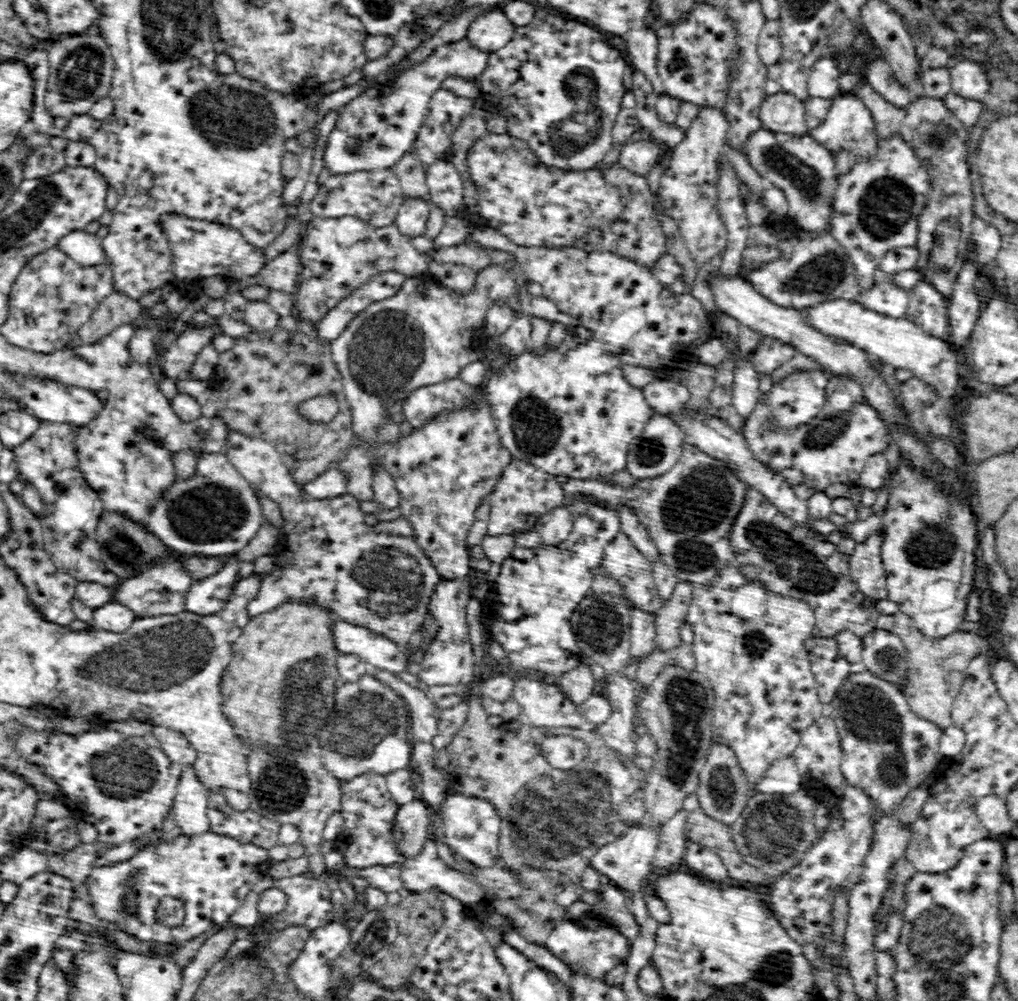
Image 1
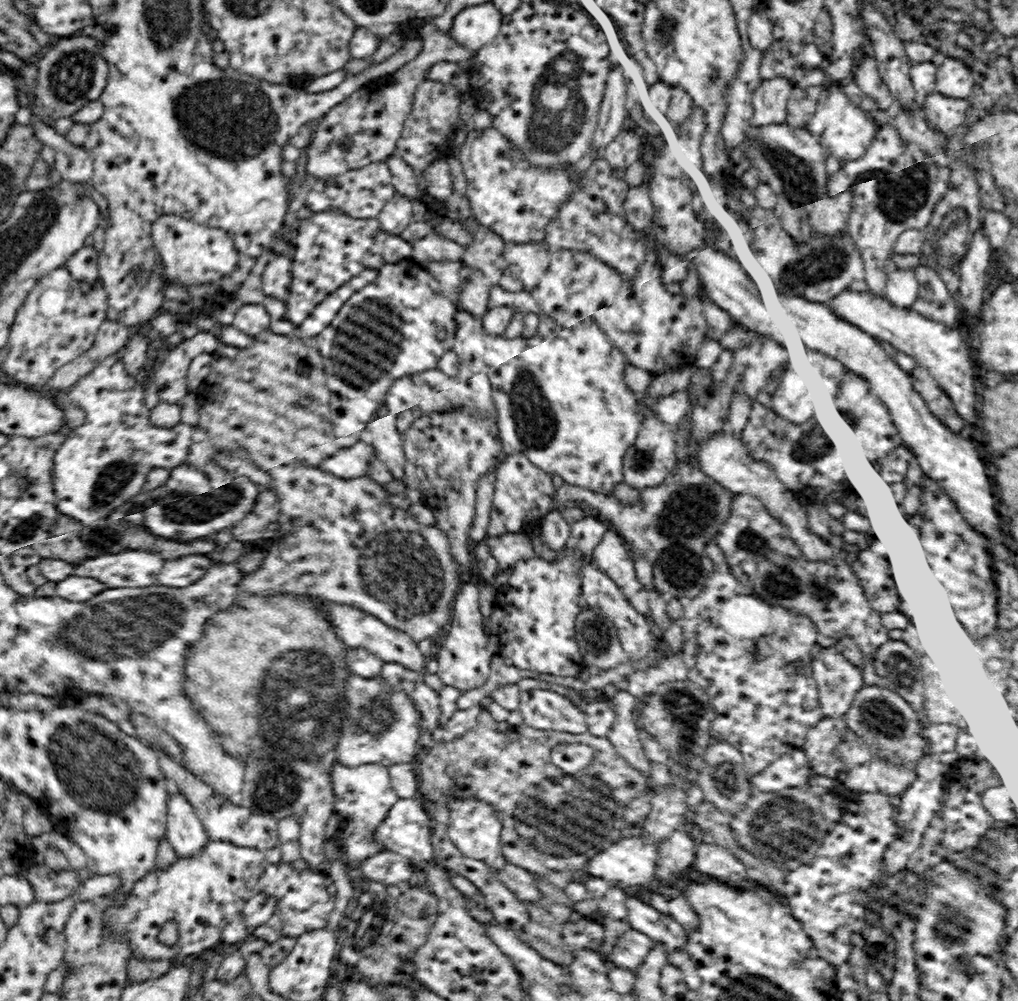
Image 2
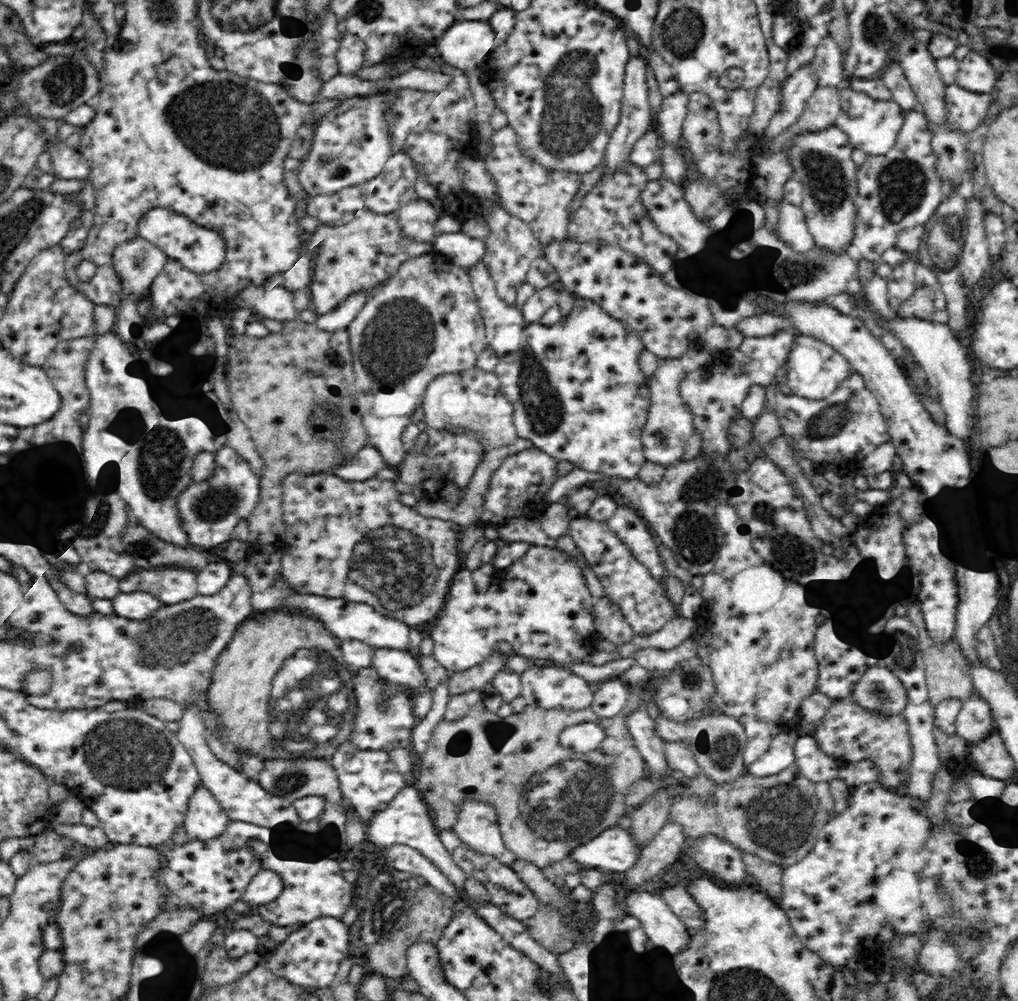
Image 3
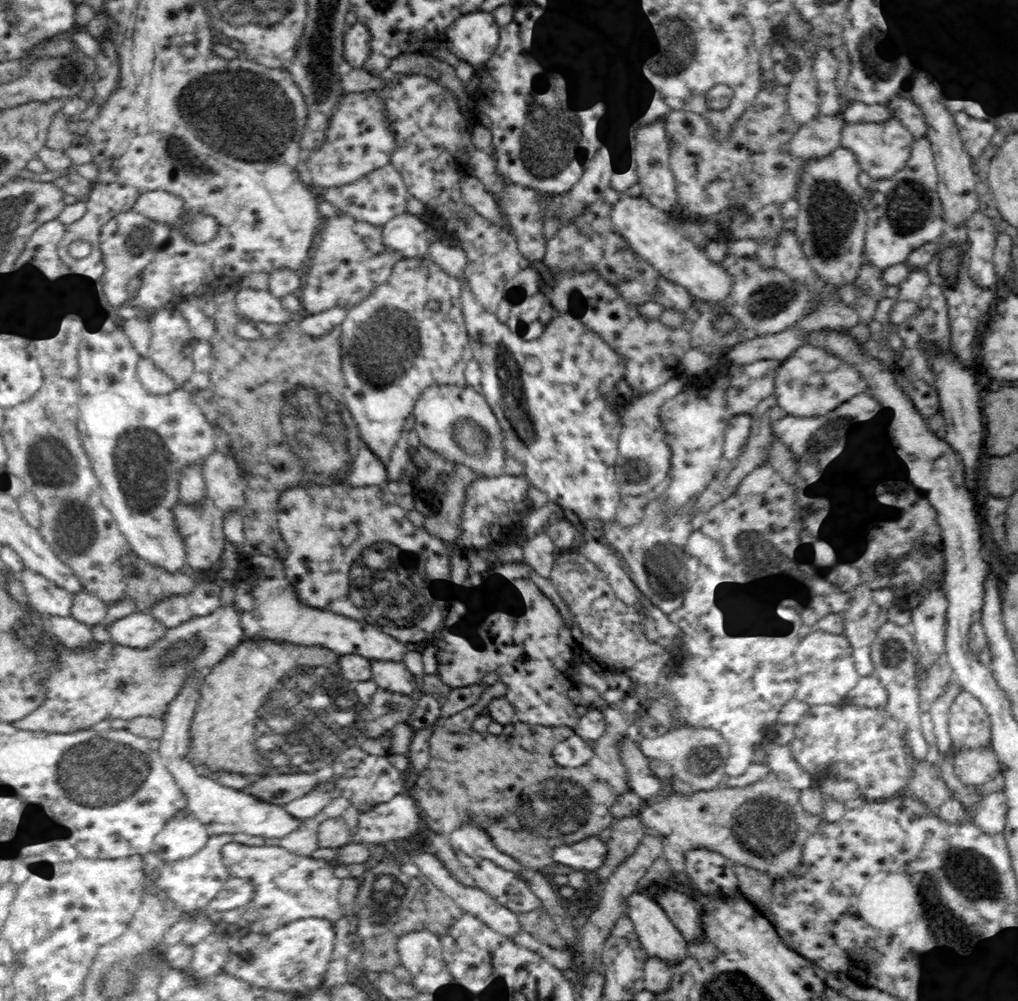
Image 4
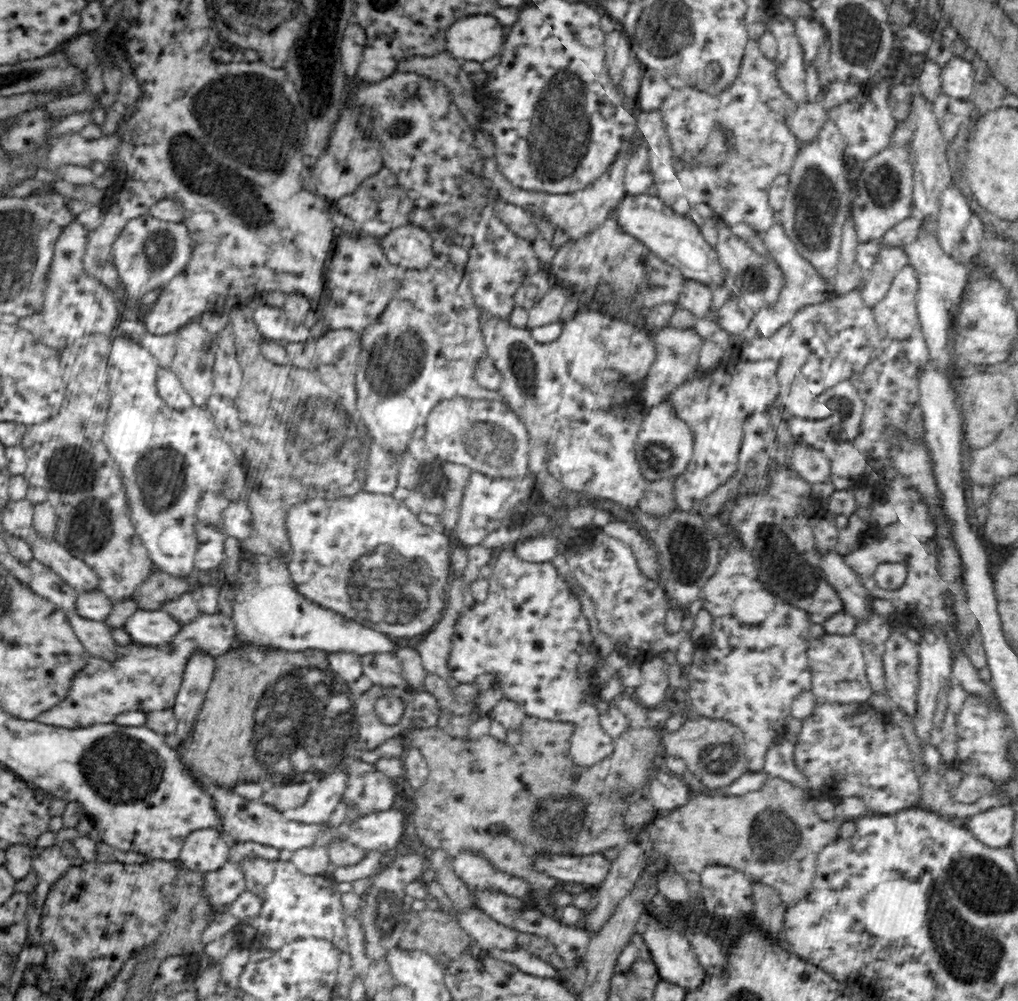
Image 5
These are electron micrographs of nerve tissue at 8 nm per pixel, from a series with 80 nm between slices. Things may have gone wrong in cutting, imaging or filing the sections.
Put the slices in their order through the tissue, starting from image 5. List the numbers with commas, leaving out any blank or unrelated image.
5, 4, 3, 2, 1

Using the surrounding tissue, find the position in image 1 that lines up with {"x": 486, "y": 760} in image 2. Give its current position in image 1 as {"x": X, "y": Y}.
{"x": 478, "y": 758}

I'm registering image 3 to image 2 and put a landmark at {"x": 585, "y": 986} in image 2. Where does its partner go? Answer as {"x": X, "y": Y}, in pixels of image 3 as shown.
{"x": 582, "y": 975}

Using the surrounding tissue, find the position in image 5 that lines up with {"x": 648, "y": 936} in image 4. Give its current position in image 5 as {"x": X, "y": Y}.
{"x": 658, "y": 957}

